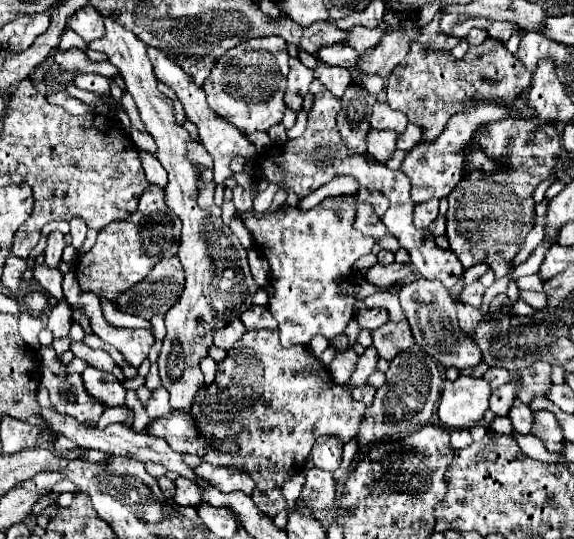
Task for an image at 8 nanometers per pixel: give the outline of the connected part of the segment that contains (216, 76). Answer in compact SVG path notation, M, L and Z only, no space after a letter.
M276 35L250 39L226 51L214 63L210 75L204 81L204 93L210 109L244 135L268 131L272 125L280 123L286 109L282 95L286 89L288 59L286 41Z

